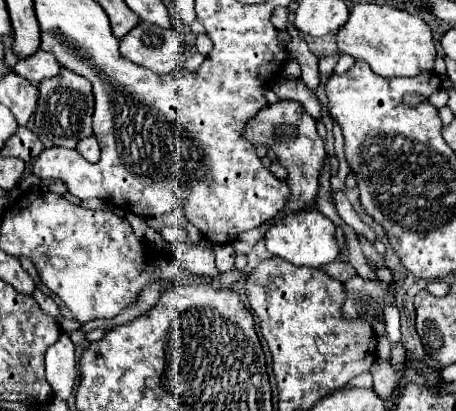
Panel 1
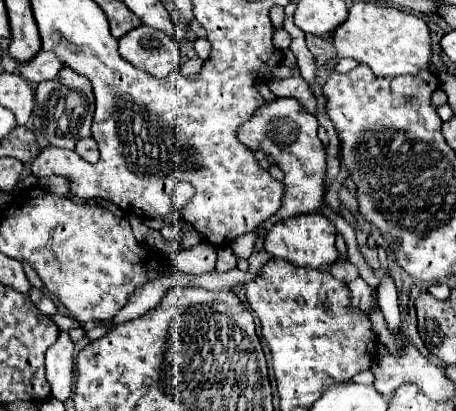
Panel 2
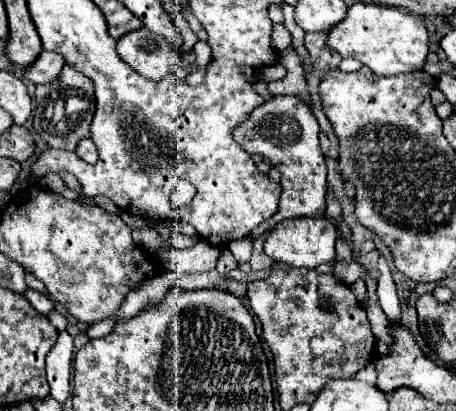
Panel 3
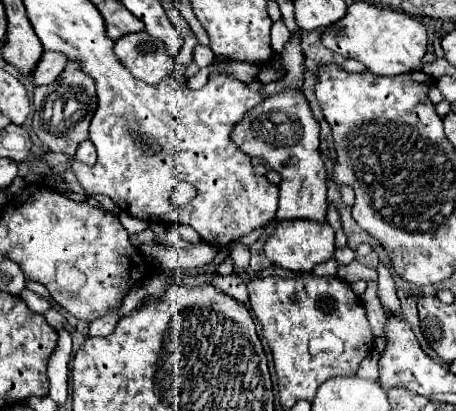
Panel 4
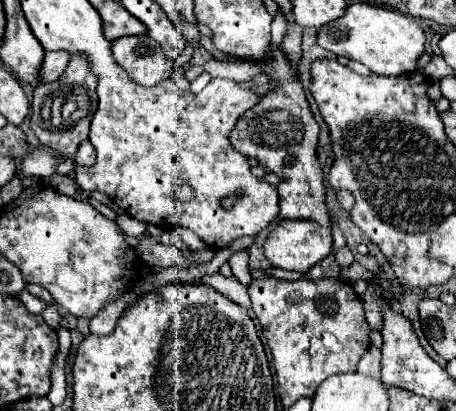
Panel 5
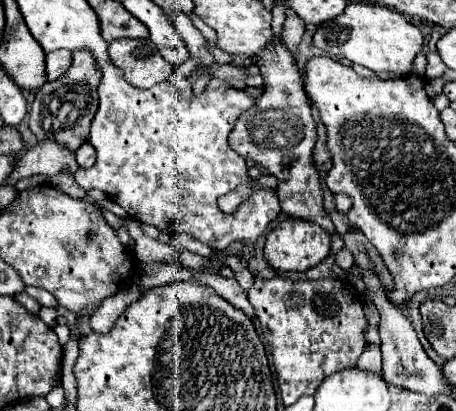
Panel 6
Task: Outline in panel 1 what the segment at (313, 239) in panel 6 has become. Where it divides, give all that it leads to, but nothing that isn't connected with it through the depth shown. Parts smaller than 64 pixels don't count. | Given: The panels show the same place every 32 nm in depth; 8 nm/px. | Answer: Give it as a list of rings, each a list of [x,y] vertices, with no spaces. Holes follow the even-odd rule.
[[[310,208],[310,210],[302,210],[296,214],[288,214],[286,218],[282,218],[280,222],[276,222],[268,232],[266,232],[266,248],[270,250],[270,254],[280,256],[296,266],[310,266],[310,268],[318,268],[322,264],[334,262],[340,248],[336,242],[336,226],[330,218],[326,218],[320,210]]]

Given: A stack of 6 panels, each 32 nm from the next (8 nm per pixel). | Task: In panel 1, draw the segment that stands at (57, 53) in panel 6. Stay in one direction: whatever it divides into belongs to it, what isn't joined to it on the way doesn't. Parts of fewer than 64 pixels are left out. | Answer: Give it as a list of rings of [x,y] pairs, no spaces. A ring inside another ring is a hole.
[[[36,50],[32,56],[20,58],[16,62],[16,66],[14,66],[14,72],[24,76],[26,80],[38,84],[38,82],[42,82],[46,78],[56,76],[56,72],[60,72],[60,64],[50,52]]]

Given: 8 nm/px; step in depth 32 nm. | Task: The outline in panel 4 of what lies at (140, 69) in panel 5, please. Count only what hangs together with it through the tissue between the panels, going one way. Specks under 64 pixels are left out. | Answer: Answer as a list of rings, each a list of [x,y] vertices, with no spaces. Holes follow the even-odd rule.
[[[146,30],[116,40],[114,52],[118,60],[146,84],[156,84],[176,72],[176,58],[168,56],[164,42],[154,40]]]

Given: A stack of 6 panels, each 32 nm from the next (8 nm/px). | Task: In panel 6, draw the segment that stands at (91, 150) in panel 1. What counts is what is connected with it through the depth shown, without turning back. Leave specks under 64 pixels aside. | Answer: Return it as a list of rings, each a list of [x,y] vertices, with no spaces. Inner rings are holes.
[[[84,142],[78,150],[76,150],[76,162],[80,168],[90,168],[96,162],[96,152],[94,146],[90,142]]]

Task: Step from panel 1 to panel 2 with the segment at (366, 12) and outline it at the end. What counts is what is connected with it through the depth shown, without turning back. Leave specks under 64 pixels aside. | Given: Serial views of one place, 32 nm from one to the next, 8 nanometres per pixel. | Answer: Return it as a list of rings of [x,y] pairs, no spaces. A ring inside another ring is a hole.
[[[358,2],[350,8],[348,20],[334,30],[334,46],[338,56],[350,56],[372,68],[376,76],[402,76],[426,70],[432,62],[432,42],[428,24],[410,12],[374,2]]]

